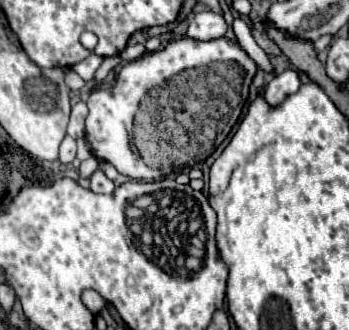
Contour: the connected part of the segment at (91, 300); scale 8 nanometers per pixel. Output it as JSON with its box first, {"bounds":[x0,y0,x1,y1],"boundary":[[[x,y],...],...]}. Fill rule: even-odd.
{"bounds":[82,290,104,314],"boundary":[[[84,290],[84,292],[82,292],[82,302],[84,302],[84,306],[86,306],[92,314],[98,314],[98,312],[104,308],[104,298],[102,298],[98,292],[94,292],[94,290]]]}

